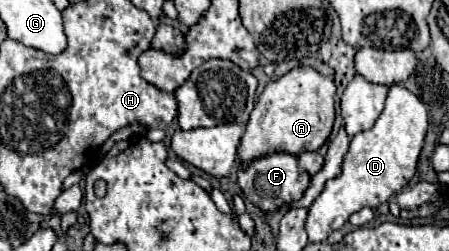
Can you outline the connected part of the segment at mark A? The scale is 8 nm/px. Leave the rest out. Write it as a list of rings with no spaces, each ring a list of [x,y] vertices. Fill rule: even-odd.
[[[307,66],[293,68],[275,82],[269,82],[255,102],[241,138],[237,152],[241,166],[275,152],[299,154],[305,150],[319,150],[333,128],[336,92],[331,76],[323,76]]]

